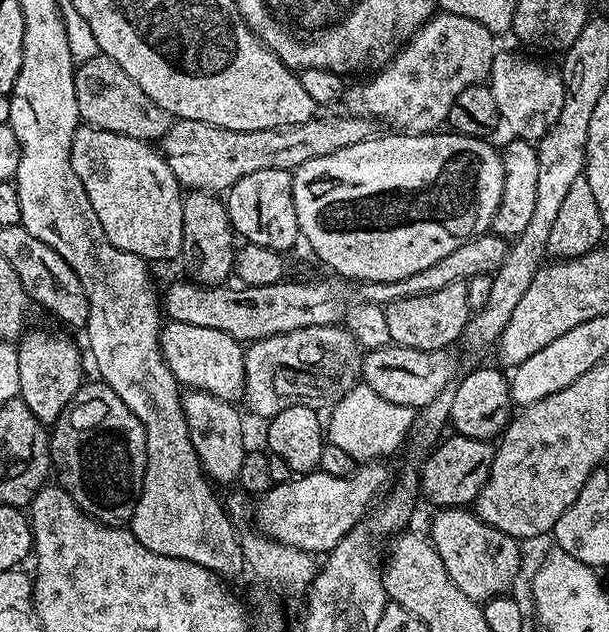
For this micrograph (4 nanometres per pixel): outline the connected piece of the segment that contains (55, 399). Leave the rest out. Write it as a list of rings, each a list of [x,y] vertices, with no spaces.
[[[32,330],[16,343],[19,360],[19,395],[40,422],[52,424],[69,407],[83,385],[81,354],[69,338],[49,330]]]

